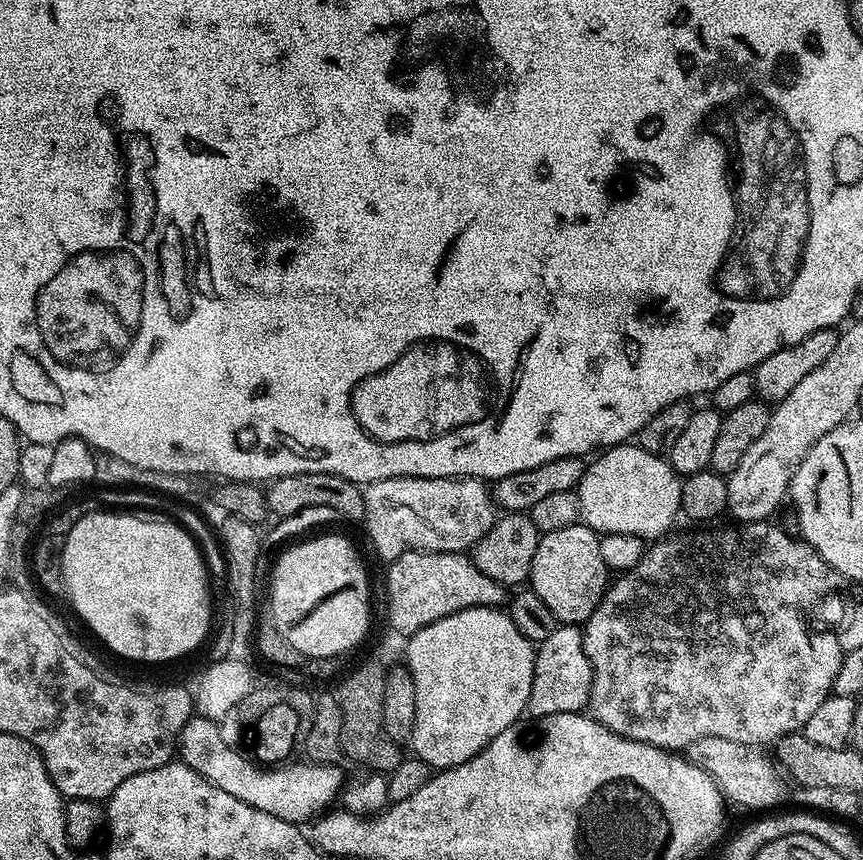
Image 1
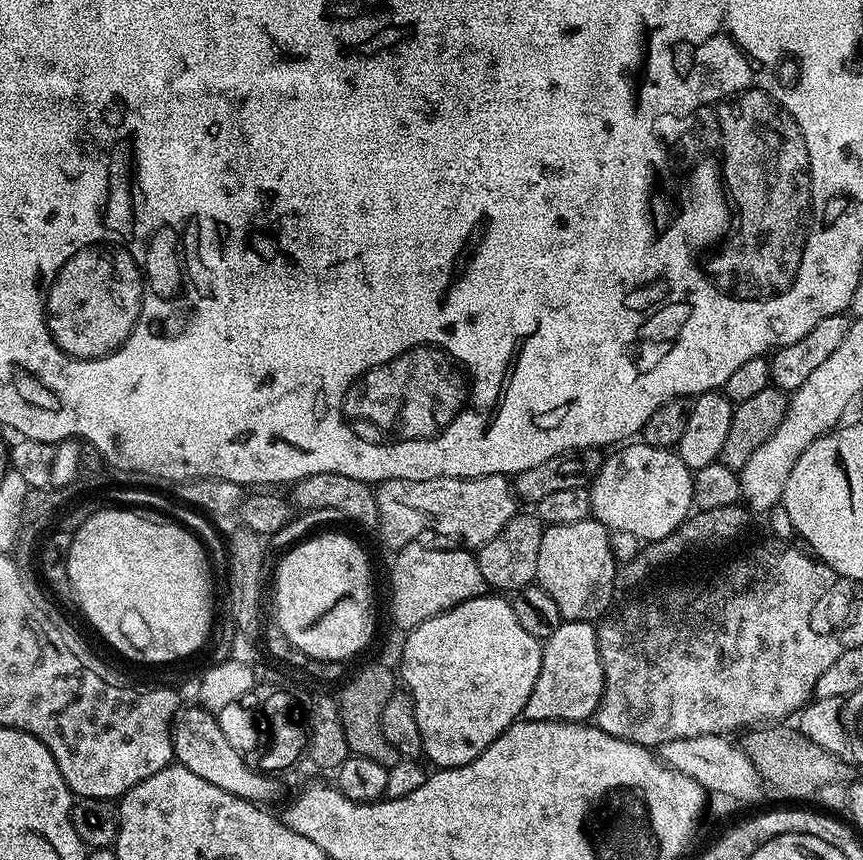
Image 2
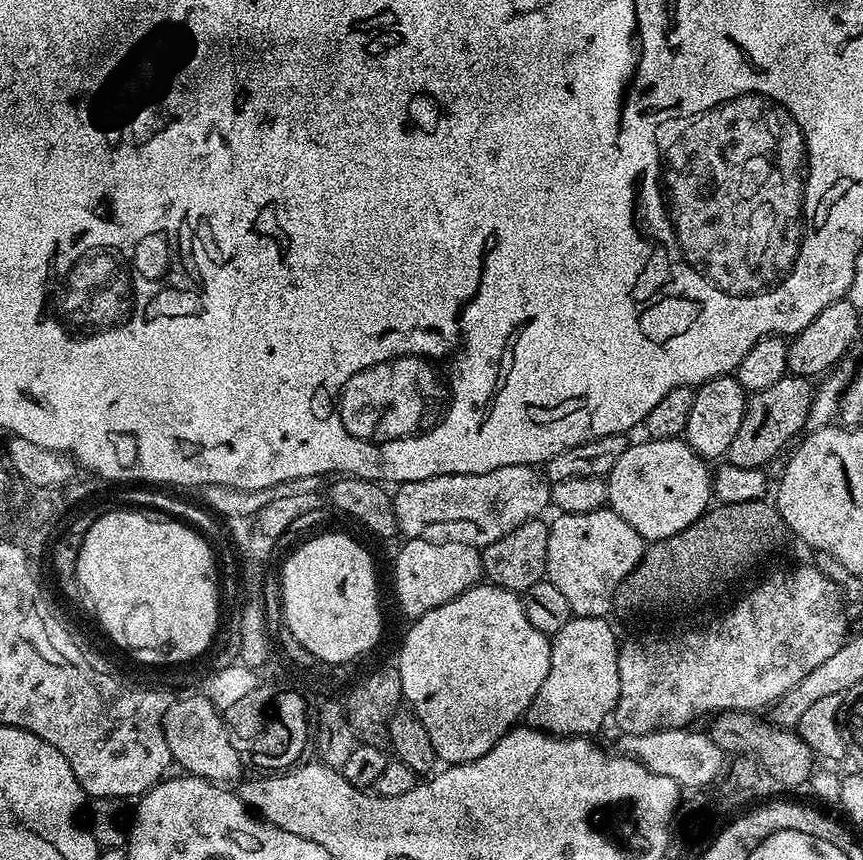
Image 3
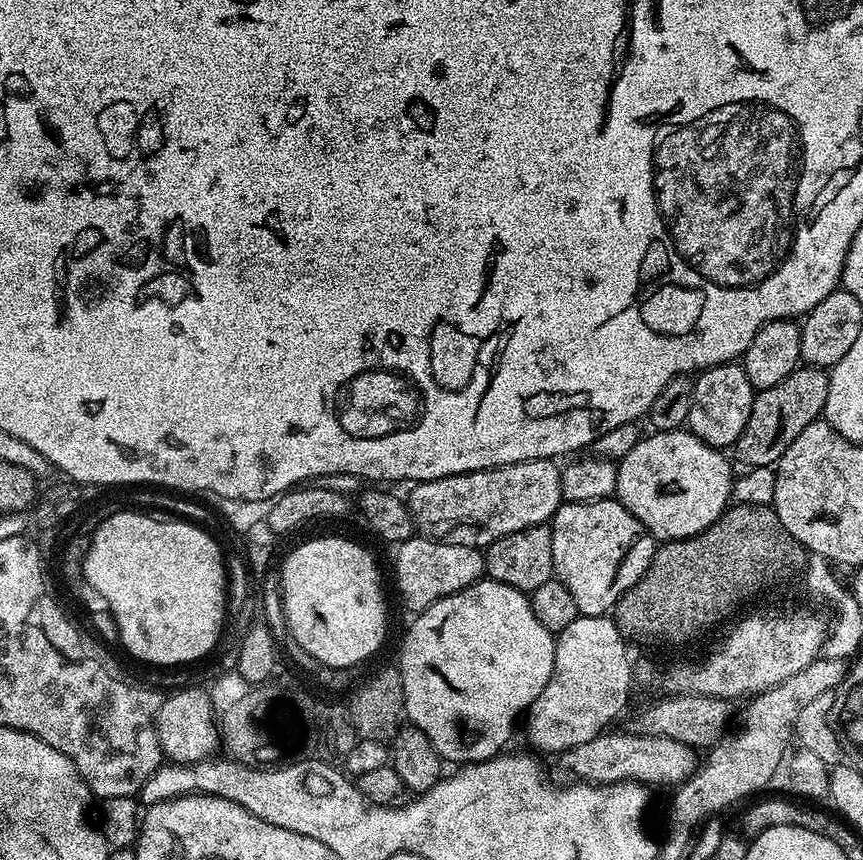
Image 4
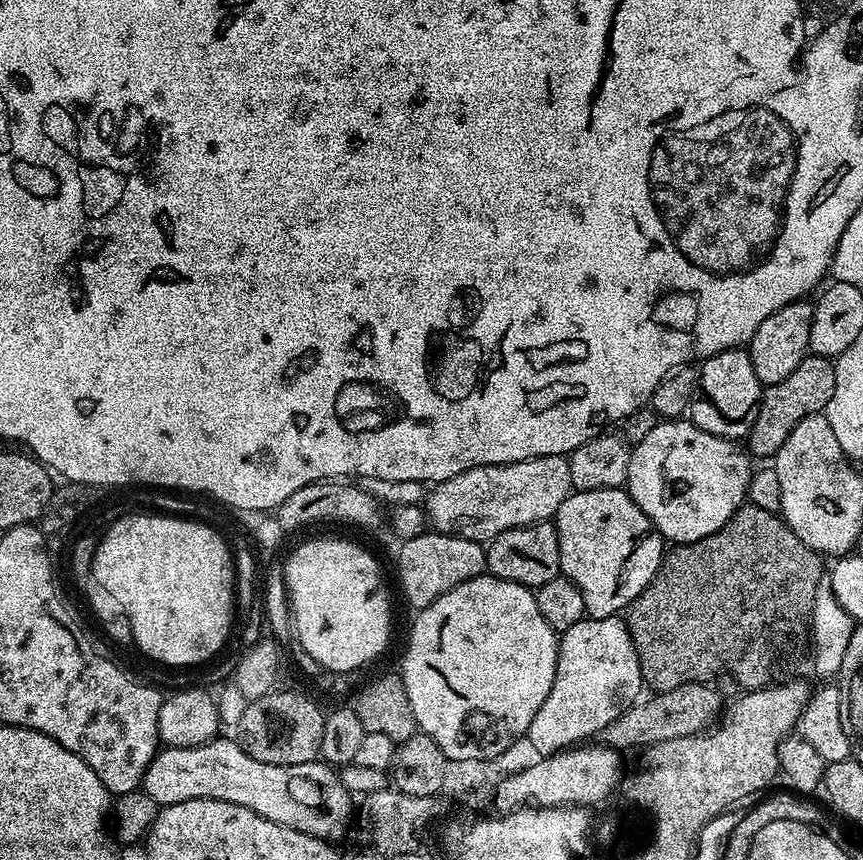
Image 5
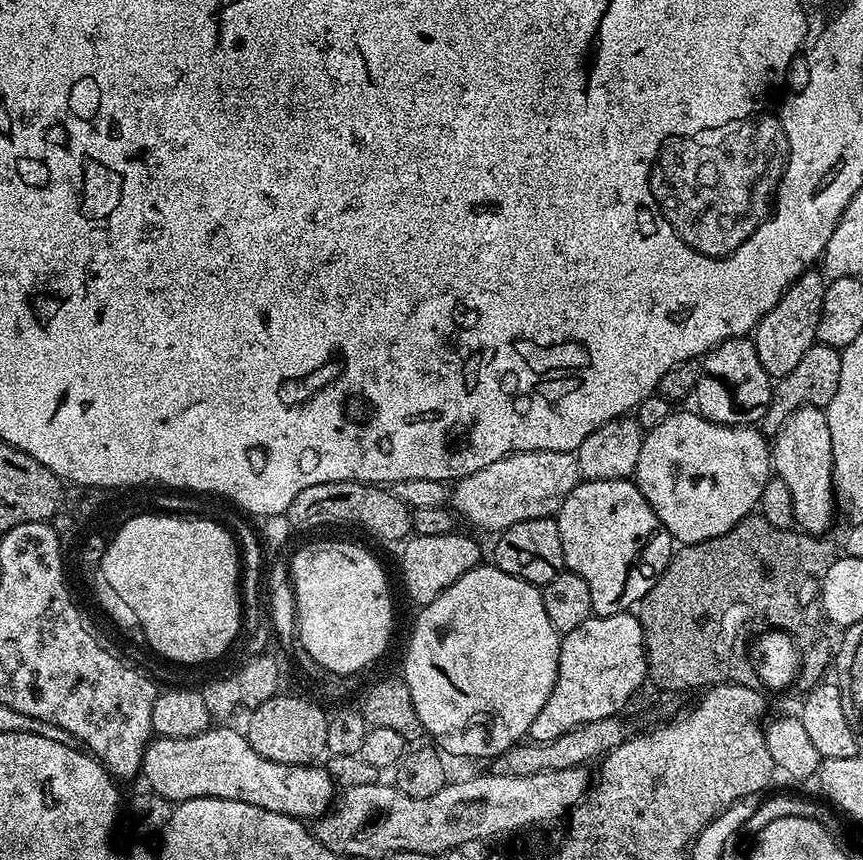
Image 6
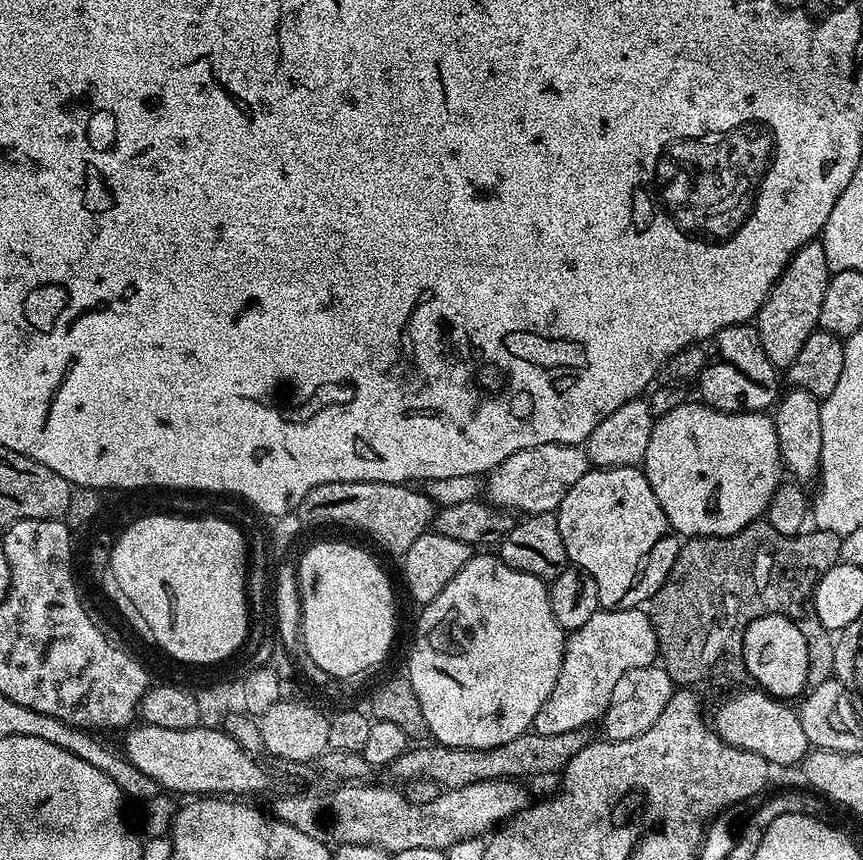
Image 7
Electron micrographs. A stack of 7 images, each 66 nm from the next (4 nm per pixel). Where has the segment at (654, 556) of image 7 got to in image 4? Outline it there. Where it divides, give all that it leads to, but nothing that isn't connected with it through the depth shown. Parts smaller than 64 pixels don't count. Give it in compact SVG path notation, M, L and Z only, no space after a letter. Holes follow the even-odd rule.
M591 500L581 504L561 503L550 521L552 545L554 546L554 576L570 590L574 604L578 606L581 616L607 616L618 603L620 596L639 582L647 572L658 547L656 537L651 536L622 506L619 500Z

